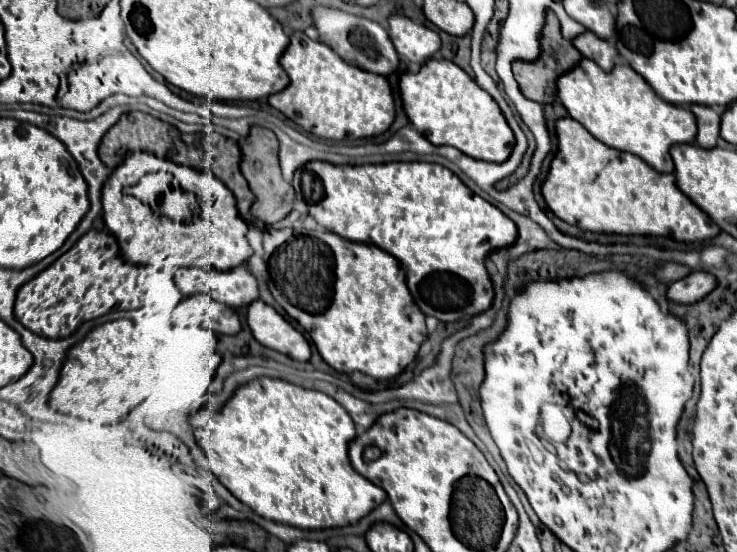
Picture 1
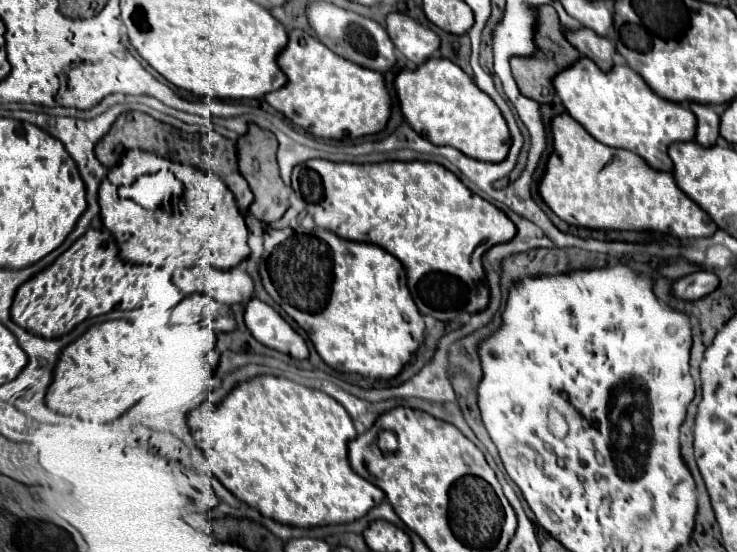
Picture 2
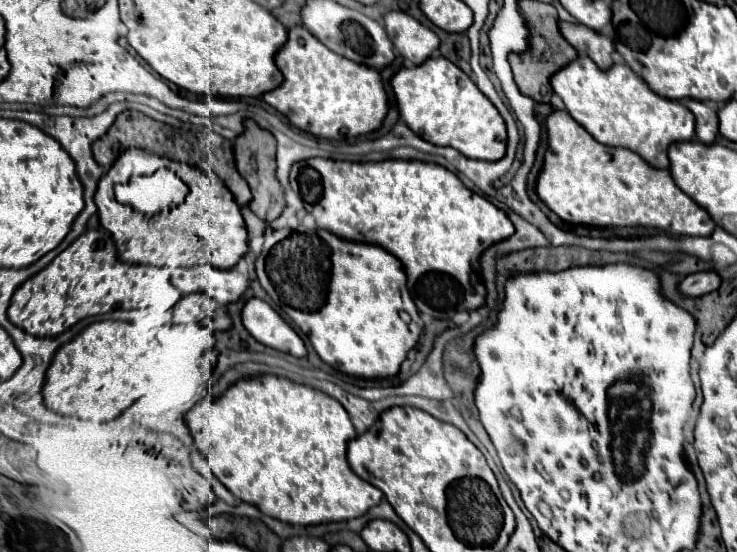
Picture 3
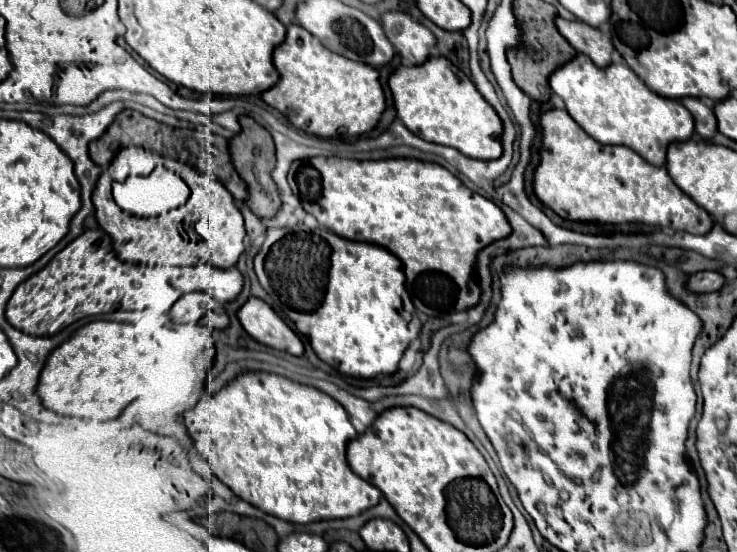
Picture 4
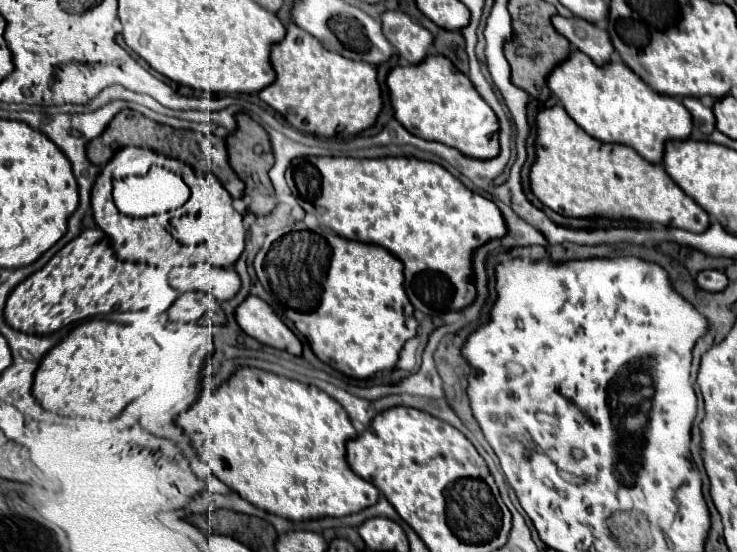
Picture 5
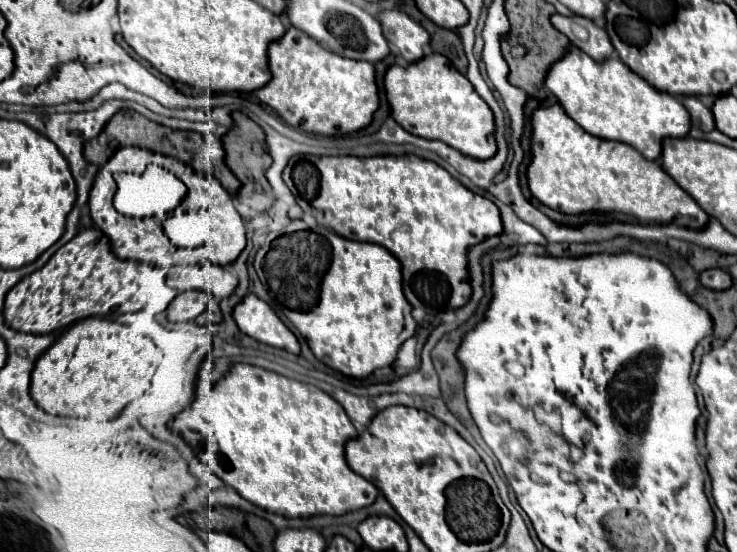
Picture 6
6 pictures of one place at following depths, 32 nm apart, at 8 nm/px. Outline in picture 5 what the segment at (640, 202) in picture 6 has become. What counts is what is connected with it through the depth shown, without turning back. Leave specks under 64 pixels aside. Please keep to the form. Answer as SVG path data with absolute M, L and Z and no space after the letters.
M552 106L544 108L536 116L536 164L530 172L530 186L534 196L554 212L568 216L568 218L606 218L606 220L638 220L648 224L662 224L674 226L688 232L704 232L710 226L710 216L688 196L684 190L674 184L674 180L666 174L664 166L650 164L644 160L636 150L624 144L604 144L592 136L588 136L564 108Z

